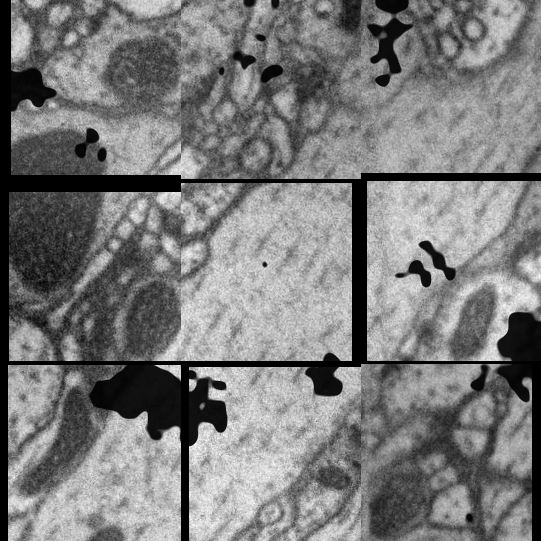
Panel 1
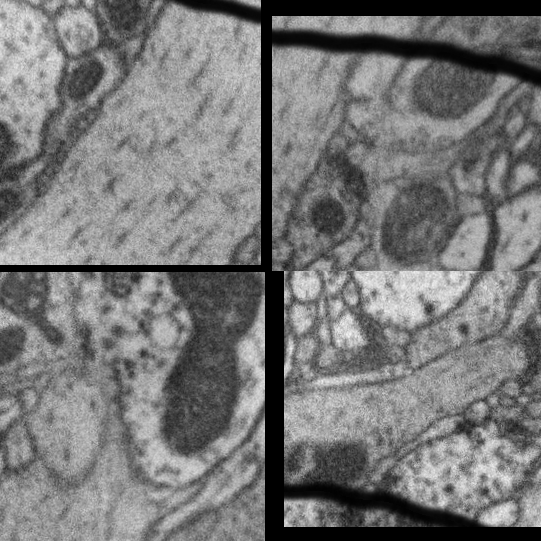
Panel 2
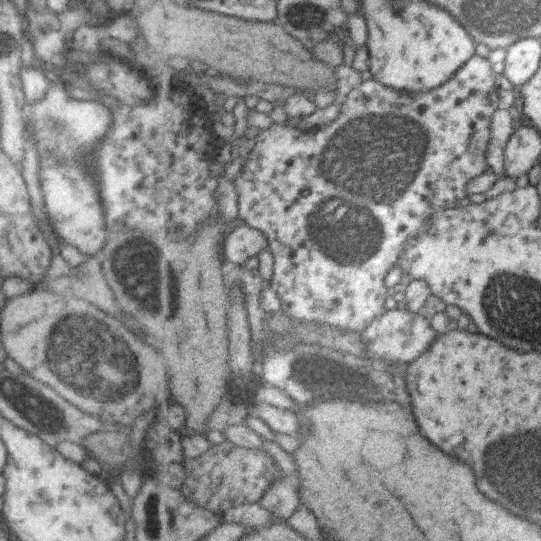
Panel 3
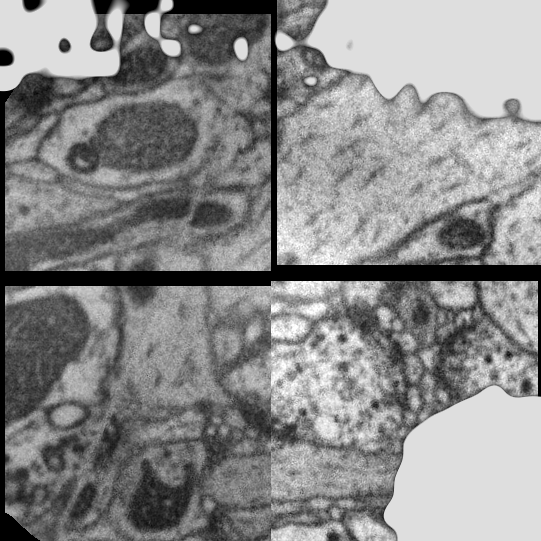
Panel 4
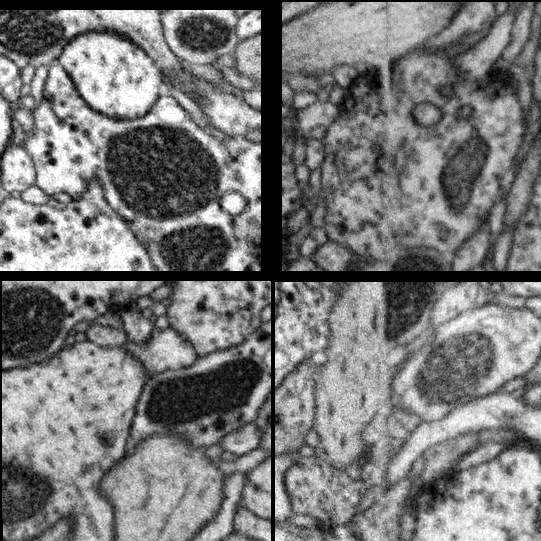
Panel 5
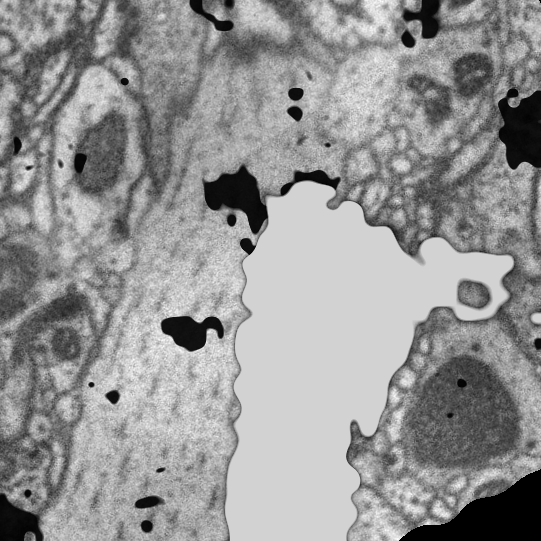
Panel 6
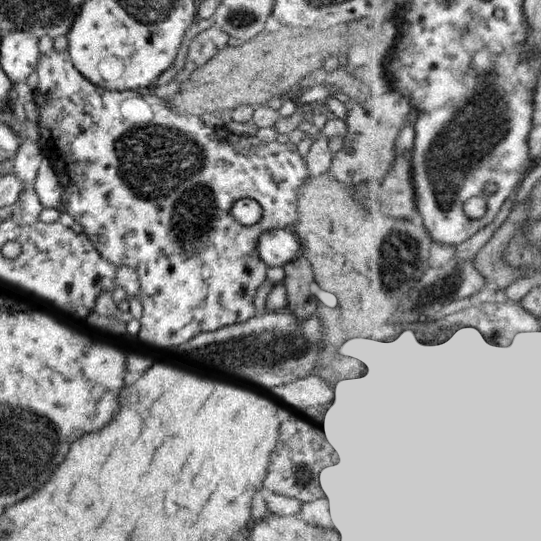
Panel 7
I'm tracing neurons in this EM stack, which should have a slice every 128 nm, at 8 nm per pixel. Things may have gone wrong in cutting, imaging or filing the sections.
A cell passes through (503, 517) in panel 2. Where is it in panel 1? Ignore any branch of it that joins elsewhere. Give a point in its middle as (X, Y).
(188, 255)

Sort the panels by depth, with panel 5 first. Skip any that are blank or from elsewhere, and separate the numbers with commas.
5, 3, 7, 4, 2, 6, 1

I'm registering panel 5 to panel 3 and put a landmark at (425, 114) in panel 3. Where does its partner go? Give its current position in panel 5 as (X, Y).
(105, 124)

